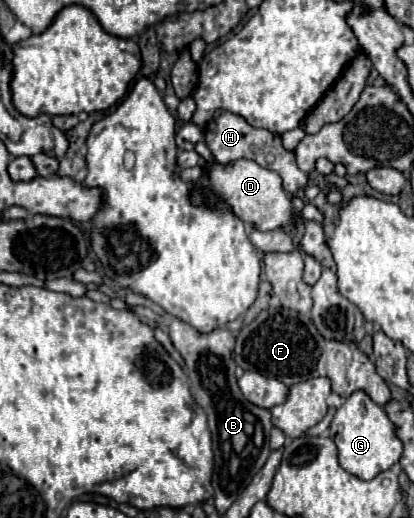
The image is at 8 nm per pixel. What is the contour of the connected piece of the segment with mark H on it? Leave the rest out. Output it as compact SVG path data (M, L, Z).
M222 112L218 118L214 118L212 122L208 122L208 126L204 128L204 134L206 134L206 146L210 148L210 152L212 152L212 156L214 156L216 162L230 164L230 162L242 160L242 158L254 160L260 166L278 172L282 176L282 184L284 184L286 192L294 194L296 190L306 188L308 174L302 172L296 166L294 152L290 152L290 150L286 150L282 146L282 140L280 140L278 134L274 134L270 130L264 130L264 128L254 128L242 116L232 114L232 112Z

